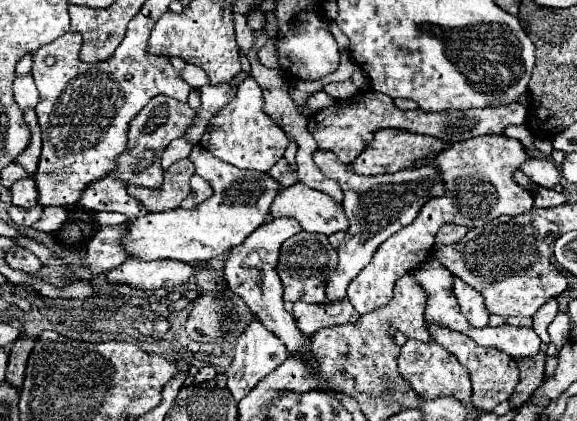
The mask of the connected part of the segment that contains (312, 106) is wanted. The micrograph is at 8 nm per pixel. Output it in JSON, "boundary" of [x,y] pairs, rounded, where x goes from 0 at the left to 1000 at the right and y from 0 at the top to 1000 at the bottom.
{"boundary":[[[553,214],[549,223],[542,223],[536,238],[532,238],[532,252],[525,261],[518,261],[518,271],[525,271],[529,280],[536,280],[536,271],[546,271],[549,261],[560,261],[567,252],[574,252],[581,238],[574,228],[567,228],[560,214]]]}

